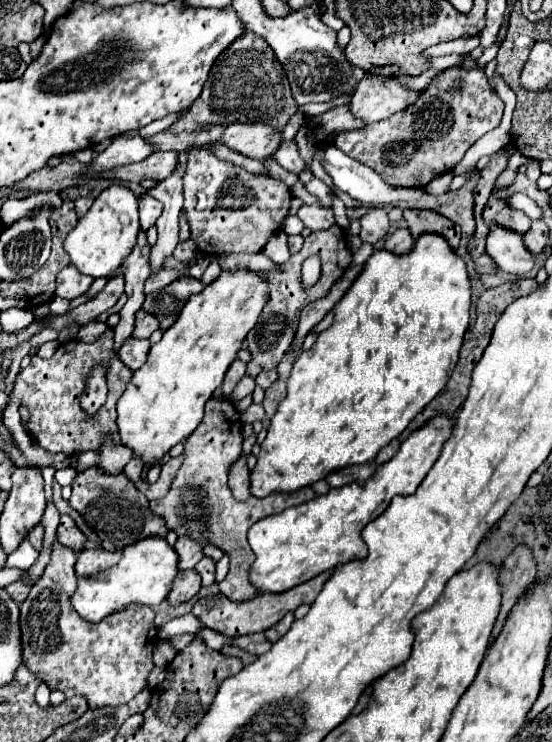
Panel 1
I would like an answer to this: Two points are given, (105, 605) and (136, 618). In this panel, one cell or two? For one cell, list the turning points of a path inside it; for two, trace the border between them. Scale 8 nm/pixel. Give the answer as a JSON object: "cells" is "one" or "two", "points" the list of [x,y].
{"cells":"two","points":[[98,624],[106,620],[107,617],[114,616],[115,613],[123,612],[130,607],[147,608],[149,606],[153,608]]}

